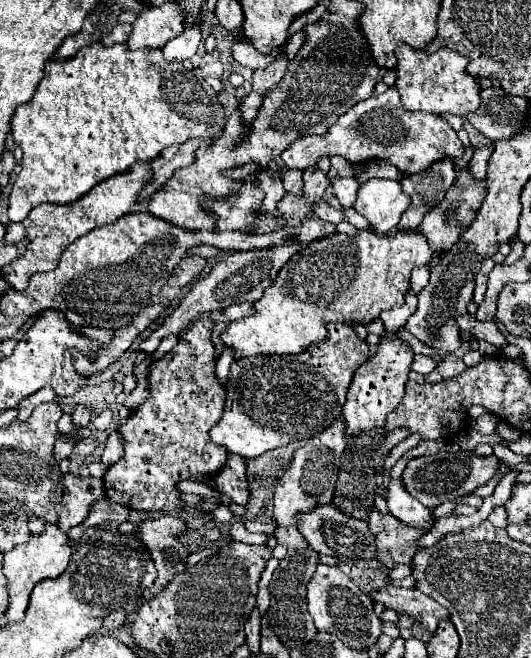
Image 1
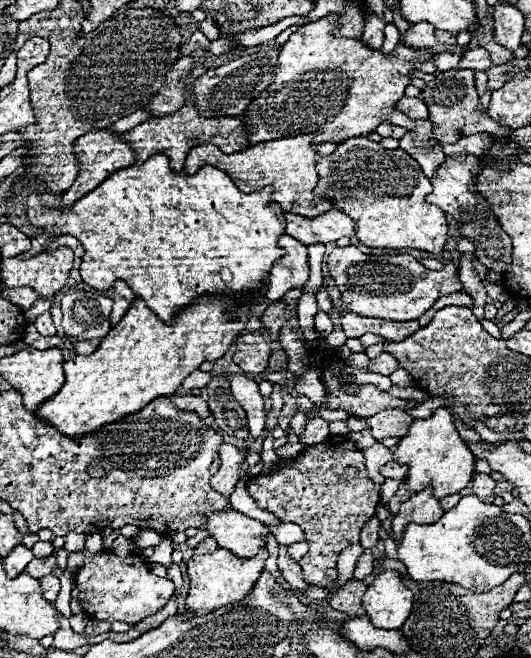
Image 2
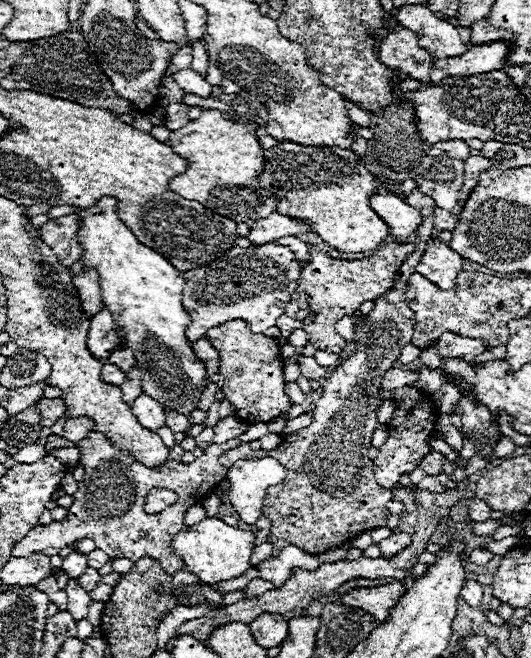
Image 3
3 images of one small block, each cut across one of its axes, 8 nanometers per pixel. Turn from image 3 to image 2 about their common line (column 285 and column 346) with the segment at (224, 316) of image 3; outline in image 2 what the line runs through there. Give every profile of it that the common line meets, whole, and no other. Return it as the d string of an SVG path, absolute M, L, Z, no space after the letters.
M356 246L334 248L328 256L330 276L342 294L342 304L348 312L366 318L384 318L384 320L418 320L434 300L446 294L462 290L458 282L456 266L446 264L442 270L428 270L416 258L402 256L372 256L362 254Z

